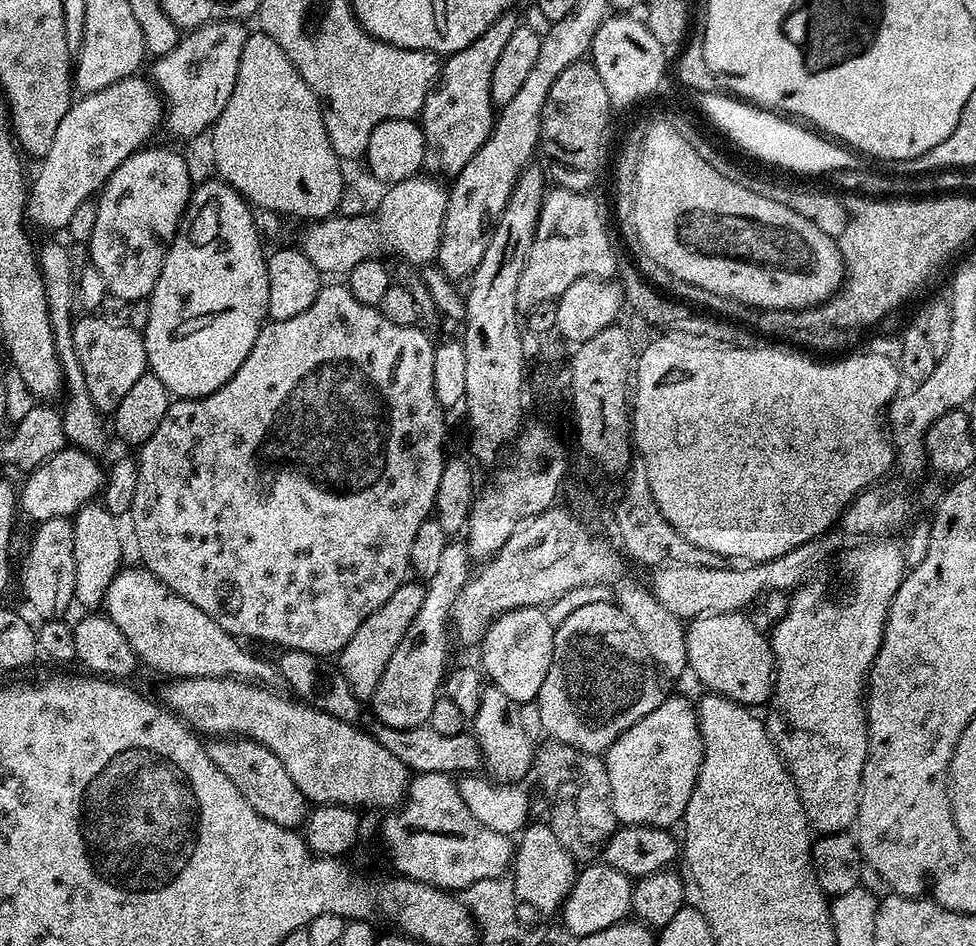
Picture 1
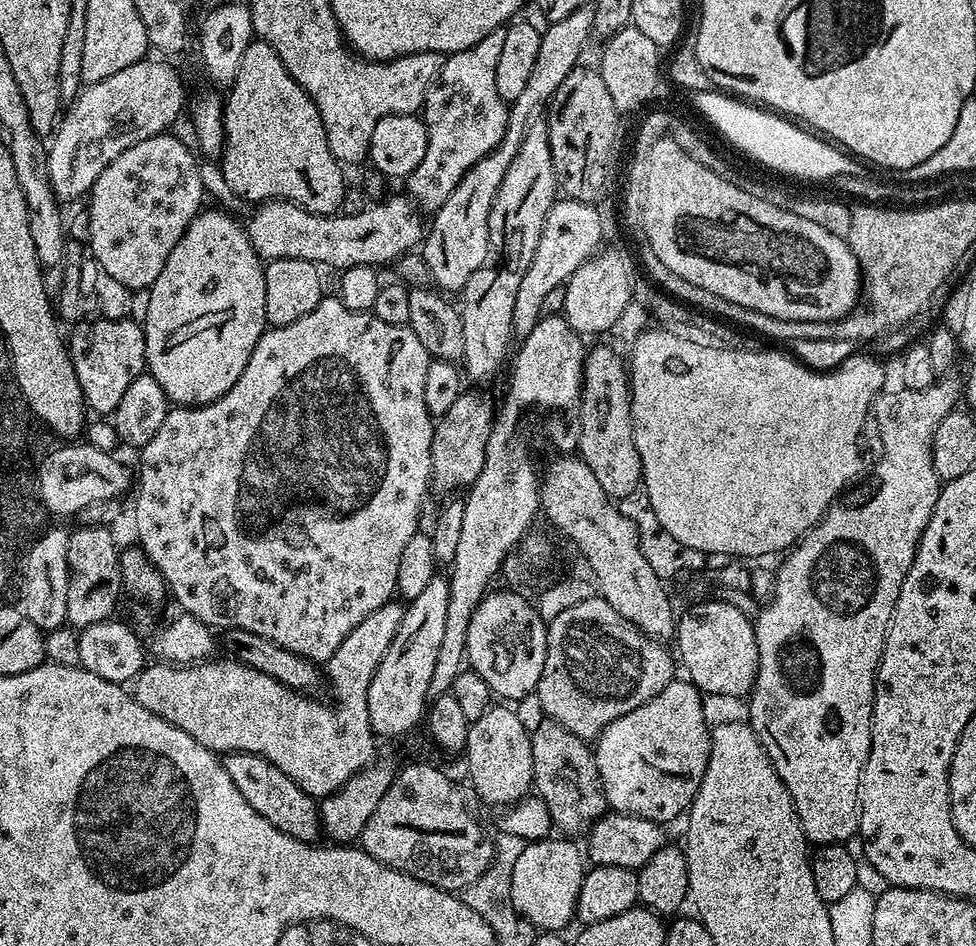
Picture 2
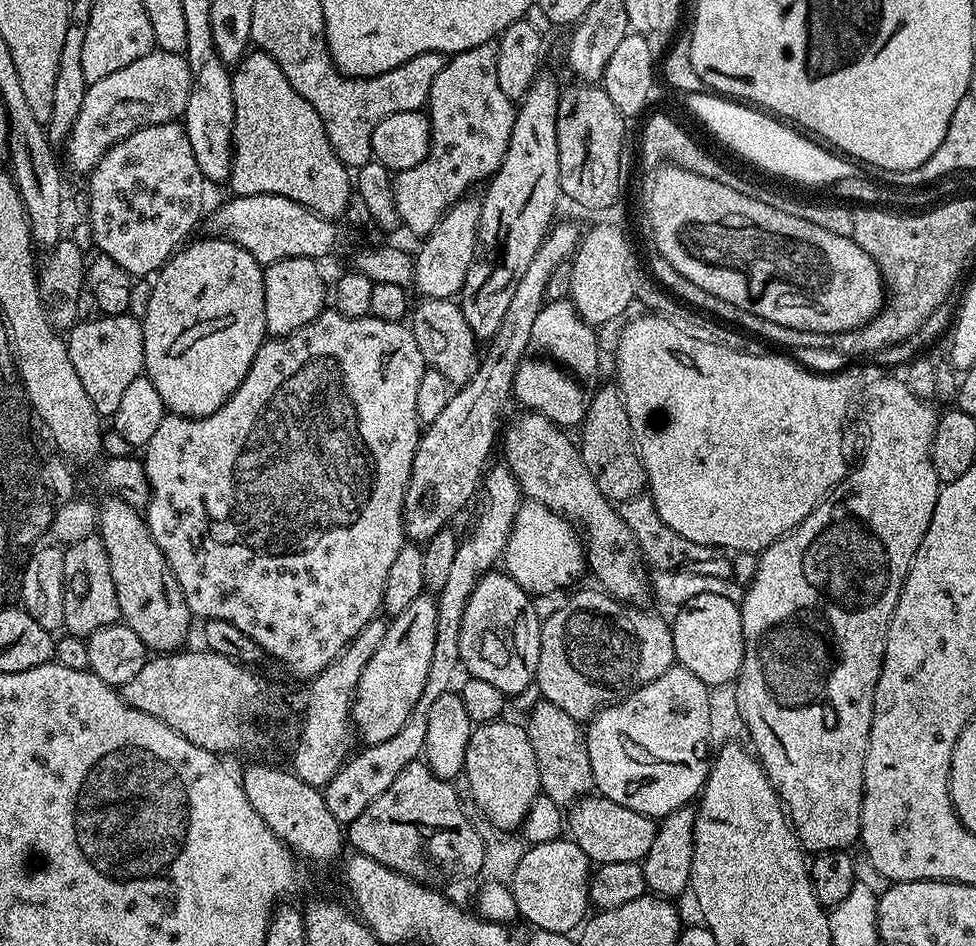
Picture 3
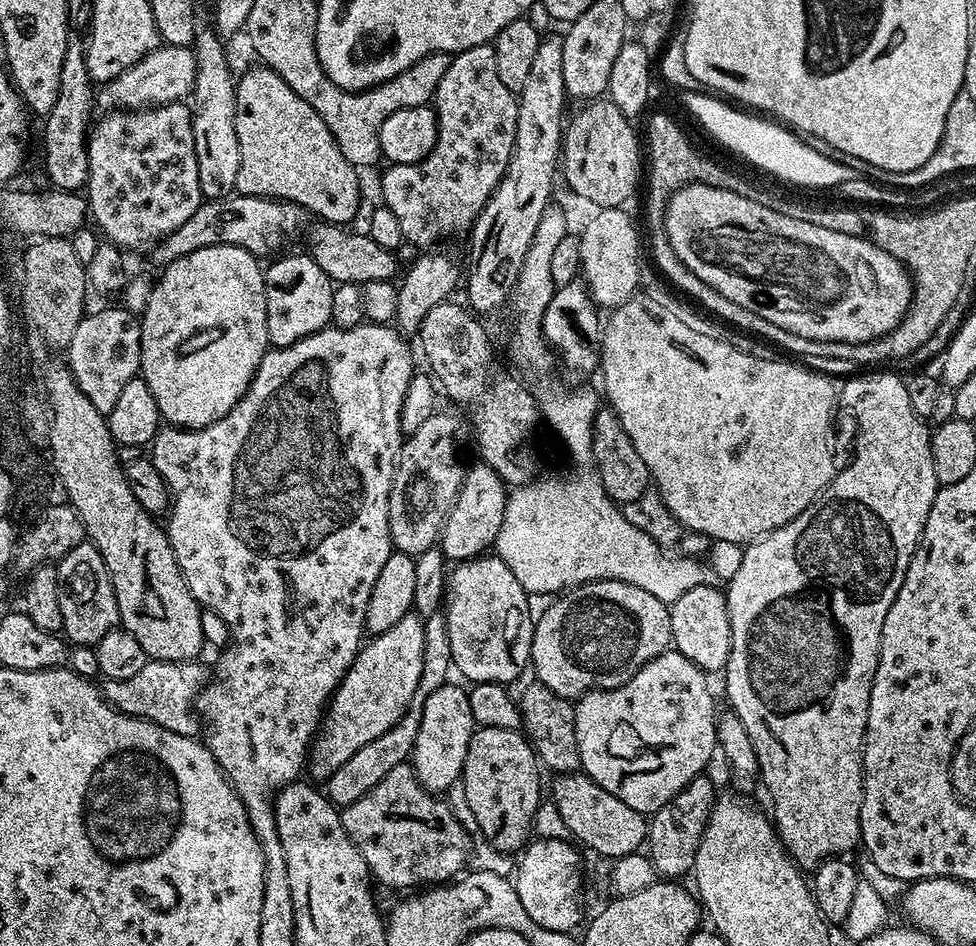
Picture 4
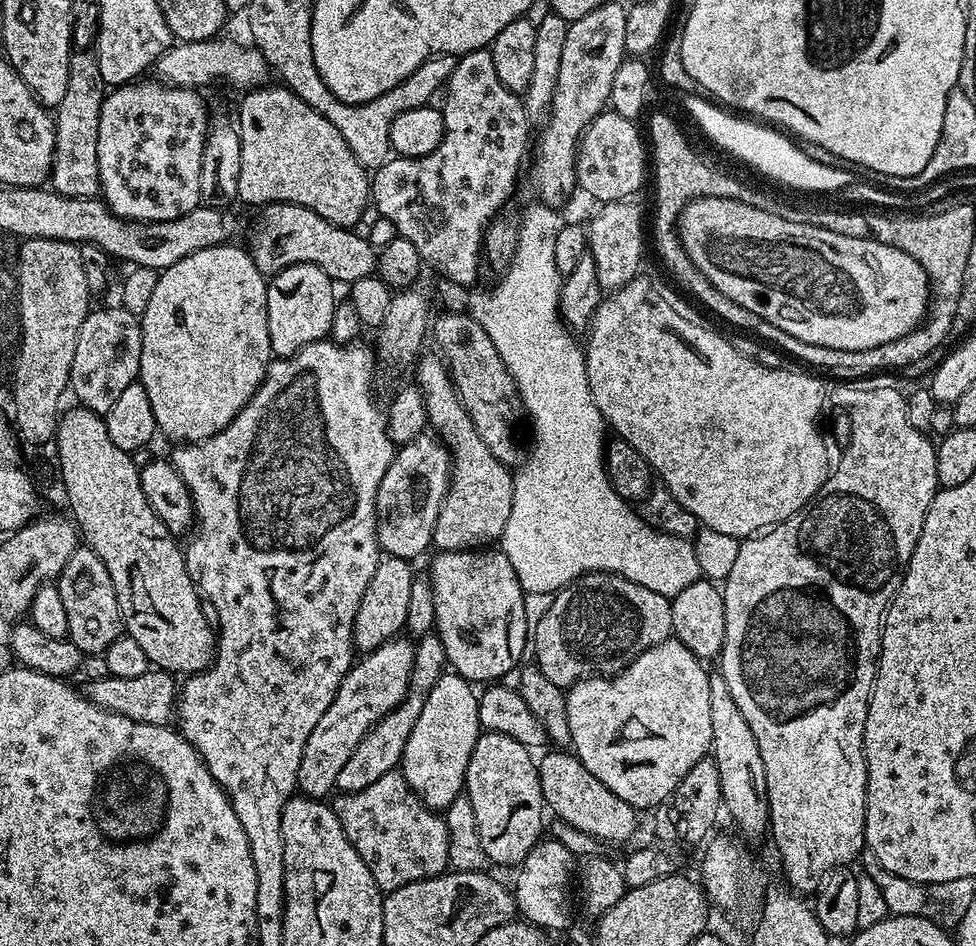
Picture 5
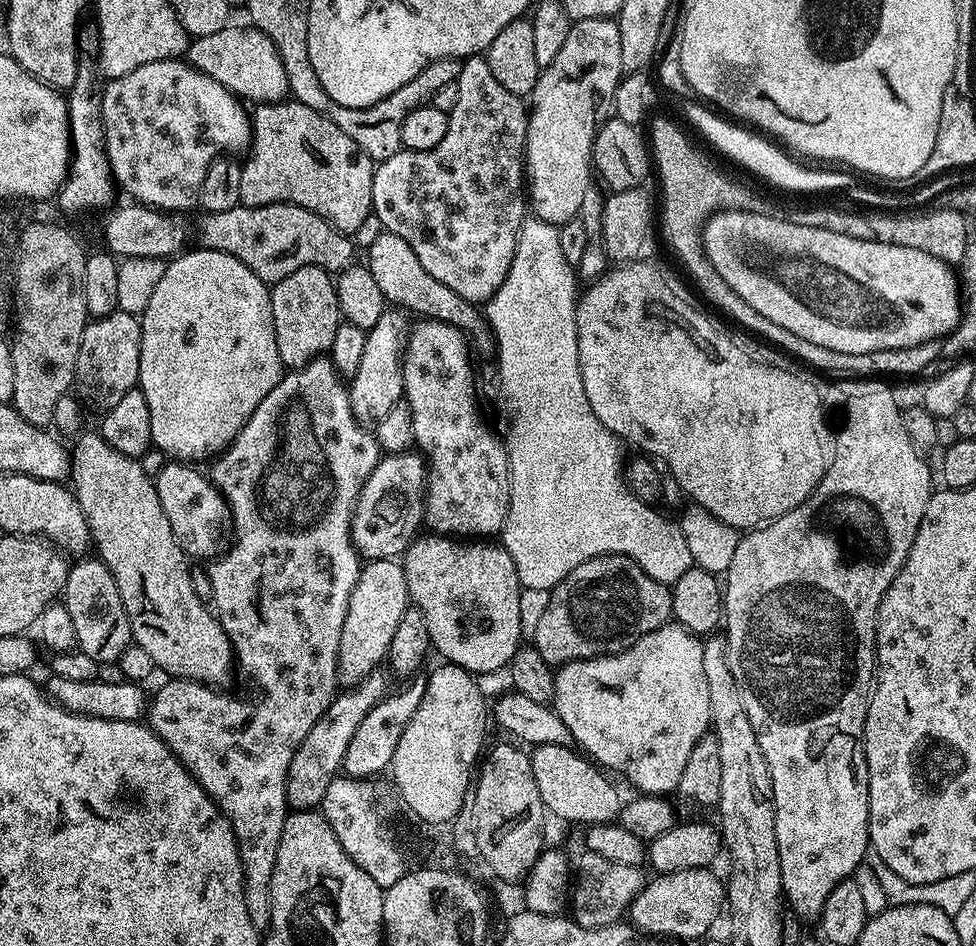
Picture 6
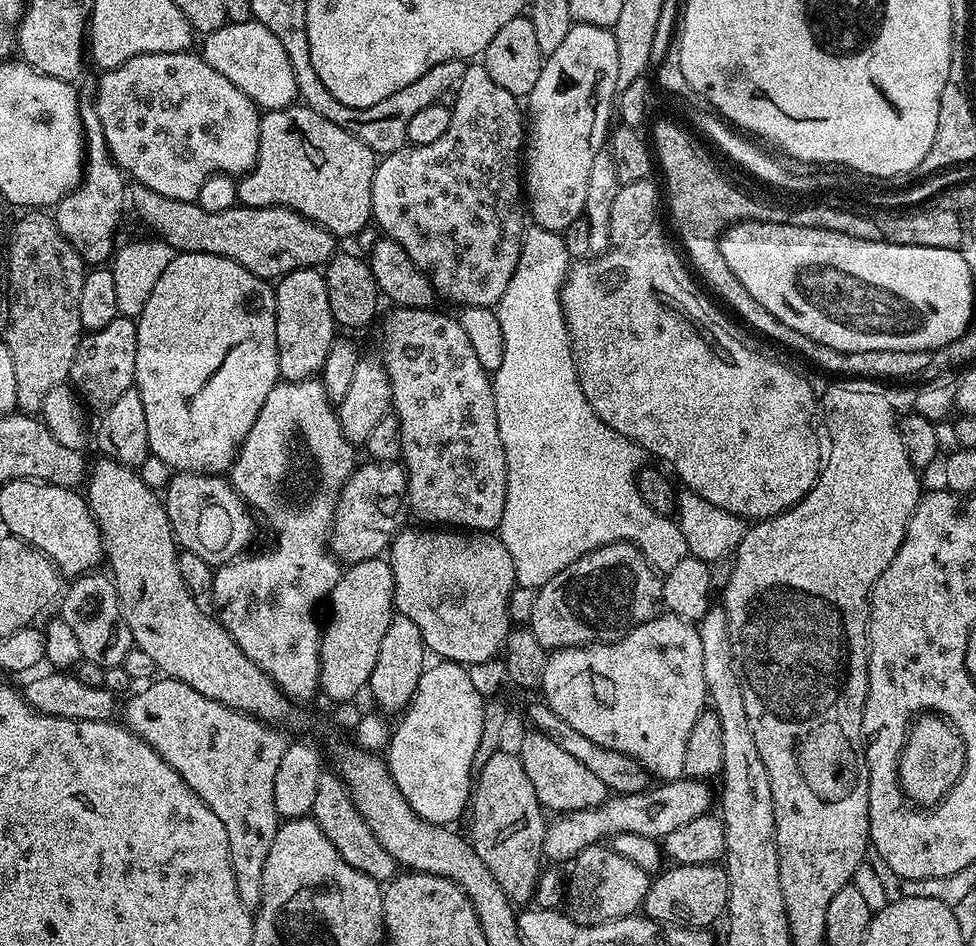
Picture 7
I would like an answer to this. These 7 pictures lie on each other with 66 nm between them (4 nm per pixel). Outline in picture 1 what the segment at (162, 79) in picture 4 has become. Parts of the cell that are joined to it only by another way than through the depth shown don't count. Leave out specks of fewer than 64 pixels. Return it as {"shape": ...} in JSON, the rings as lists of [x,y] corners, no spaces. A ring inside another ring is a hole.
{"shape":[[[143,75],[127,76],[110,86],[106,90],[89,92],[81,95],[66,110],[66,118],[58,125],[58,131],[54,134],[54,142],[50,150],[39,161],[40,169],[36,172],[36,177],[30,180],[30,195],[28,198],[27,219],[36,224],[41,224],[44,228],[67,229],[74,210],[82,206],[82,202],[93,199],[100,189],[108,181],[108,176],[126,162],[135,152],[140,151],[149,143],[148,140],[156,132],[156,127],[161,127],[166,116],[166,108],[162,103],[162,97],[155,91],[153,85],[147,79],[143,80]]]}

